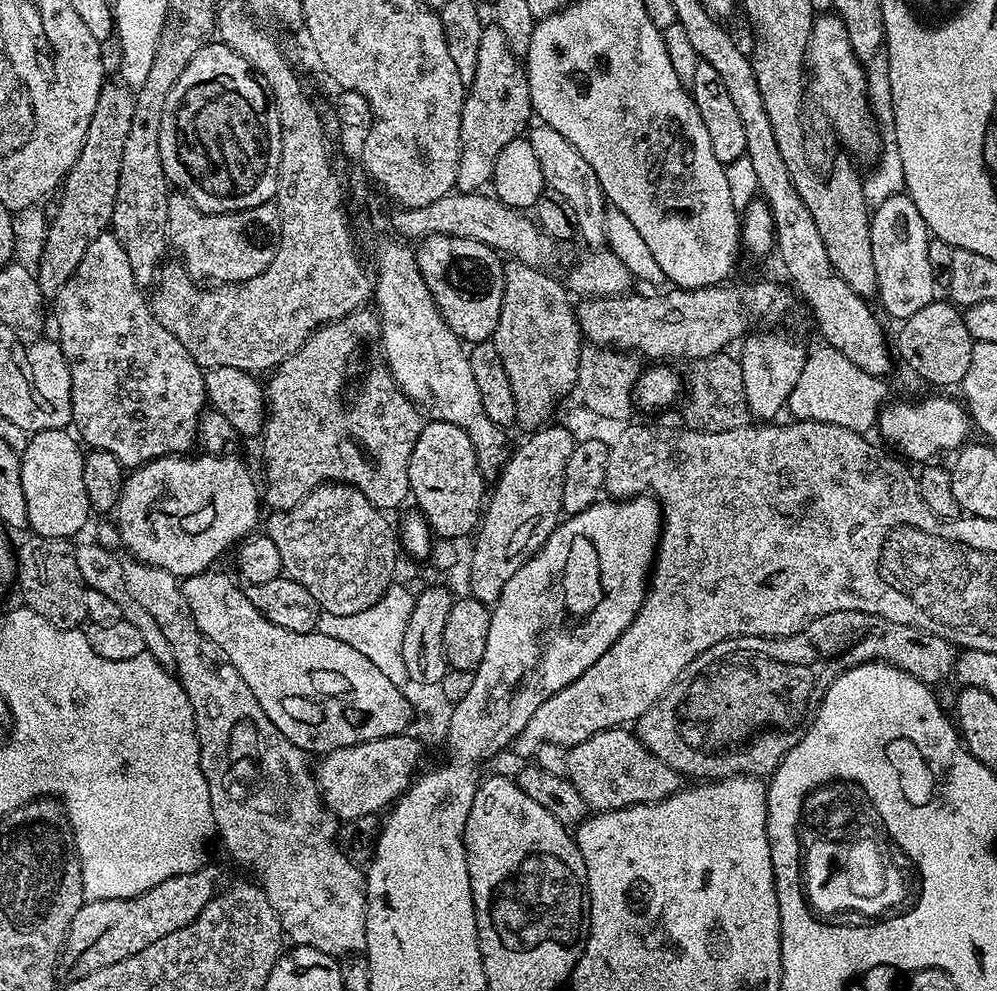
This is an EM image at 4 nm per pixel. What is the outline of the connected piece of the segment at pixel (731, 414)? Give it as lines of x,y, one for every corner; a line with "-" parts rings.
727,351
705,360
694,360
687,365
686,395
684,402
684,420
687,427
698,432
721,432
741,427
740,410
744,395
742,366
735,355
728,356

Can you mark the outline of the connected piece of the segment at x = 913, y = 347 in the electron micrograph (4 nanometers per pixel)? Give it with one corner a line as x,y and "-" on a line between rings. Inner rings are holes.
947,299
931,300
918,314
910,314
899,325
900,333
894,340
894,348
902,359
908,363
912,372
917,372
928,384
937,384
937,389
948,390
951,384
960,386
969,369
973,338
966,330
964,313
957,305
-
897,348
897,349
896,349

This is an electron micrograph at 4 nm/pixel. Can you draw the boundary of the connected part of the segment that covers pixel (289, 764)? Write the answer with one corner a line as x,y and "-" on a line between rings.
139,562
125,563
124,573
126,574
126,586
130,589
130,595
133,596
134,602
138,602
138,606
142,606
154,617
154,622
158,622
159,628
162,629
162,634
166,637
166,642
170,642
170,650
174,652
174,672
179,679
180,685
184,688
184,693
190,698
190,706
196,719
196,741
200,747
200,765
202,766
202,774
206,778
206,786
210,790
210,806
214,814
215,835
218,840
224,843
225,850
238,863
245,864
257,876
255,879
258,881
259,887
264,889
274,914
278,914
278,922
282,926
285,937
293,945
301,948
322,950
327,956
337,958
343,958
349,954
363,953
366,949
366,910
368,909
366,876
361,865
350,862
350,858
346,858
346,854
342,854
338,843
338,824
330,815
329,809
322,799
320,785
316,782
313,765
308,765
309,753
303,752
298,746
294,746
294,742
290,742
285,738
278,730
278,726
274,726
274,722
270,722
270,718
266,718
266,714
262,710
258,698
254,698
250,686
246,686
246,682
242,682
242,674
238,674
238,670
234,670
234,666
228,661
222,649
214,642
210,642
210,638
206,638
206,634
202,634
202,630
198,630
198,626
190,614
190,606
186,602
184,589
178,577
158,566
150,566

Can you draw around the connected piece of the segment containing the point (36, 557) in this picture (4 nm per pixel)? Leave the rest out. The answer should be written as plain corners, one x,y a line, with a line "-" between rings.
29,535
29,540
18,544
16,576
23,607
42,614
46,622
59,628
80,628
88,619
86,614
86,587
82,574
78,571
76,544
69,538
46,538

